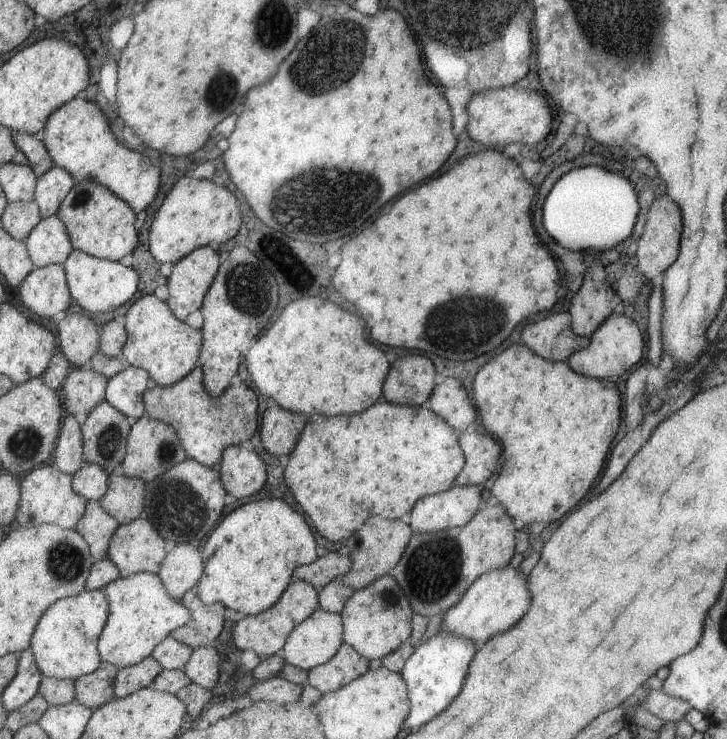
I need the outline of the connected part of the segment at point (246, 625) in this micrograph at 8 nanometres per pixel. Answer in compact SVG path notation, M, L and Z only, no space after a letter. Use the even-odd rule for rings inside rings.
M293 579L273 606L256 615L244 615L234 624L232 628L233 644L241 651L252 650L260 658L281 652L286 636L293 630L293 627L319 608L316 591L309 583Z

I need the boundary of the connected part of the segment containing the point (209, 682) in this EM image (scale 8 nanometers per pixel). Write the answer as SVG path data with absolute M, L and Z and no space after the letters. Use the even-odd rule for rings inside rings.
M197 647L192 649L182 671L191 683L211 691L217 684L219 663L213 647Z

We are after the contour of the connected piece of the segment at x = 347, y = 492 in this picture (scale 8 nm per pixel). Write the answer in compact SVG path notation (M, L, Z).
M379 400L369 410L361 414L353 413L350 415L335 415L326 417L325 415L312 414L306 418L301 434L297 439L297 444L289 454L287 465L283 468L284 483L293 495L295 502L299 504L301 512L311 520L315 530L331 542L345 540L350 534L357 532L370 516L382 516L390 521L397 521L403 514L407 514L413 508L413 504L421 496L432 495L435 493L445 492L449 487L454 485L454 480L464 465L464 456L458 443L458 435L440 416L437 416L429 409L414 407L409 405L396 405L385 400Z

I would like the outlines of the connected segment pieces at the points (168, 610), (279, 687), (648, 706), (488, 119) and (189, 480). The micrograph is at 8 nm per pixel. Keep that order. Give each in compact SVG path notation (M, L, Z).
M135 573L119 577L103 588L107 597L108 617L97 641L101 661L117 669L143 660L172 630L183 626L190 612L165 590L162 580L153 573Z
M277 676L264 681L257 681L248 688L246 693L253 702L255 700L271 701L278 705L286 705L298 700L302 688L302 686Z
M662 690L649 691L638 706L664 722L677 722L683 719L683 715L692 708L688 702L669 696Z
M511 85L500 89L485 89L471 95L465 105L468 114L465 132L473 142L487 144L494 148L503 148L511 143L520 145L535 144L549 134L551 115L547 102L539 92L531 92Z
M187 457L152 481L144 483L143 514L157 534L175 545L187 542L202 542L217 524L223 504L225 489L217 468L199 464Z

